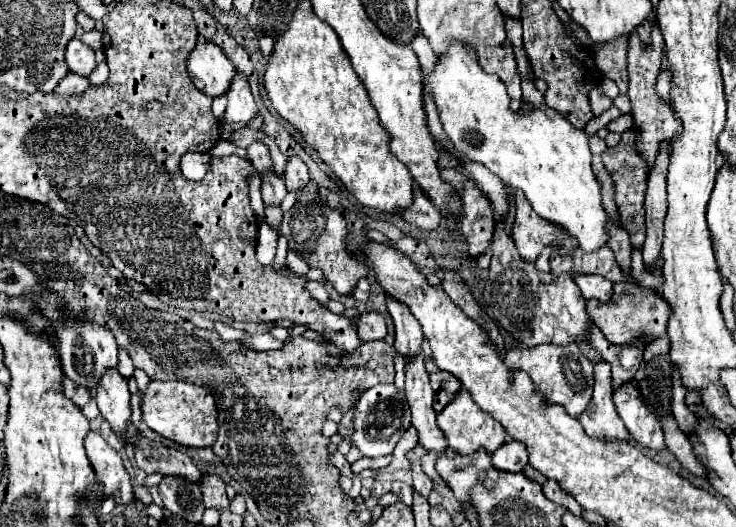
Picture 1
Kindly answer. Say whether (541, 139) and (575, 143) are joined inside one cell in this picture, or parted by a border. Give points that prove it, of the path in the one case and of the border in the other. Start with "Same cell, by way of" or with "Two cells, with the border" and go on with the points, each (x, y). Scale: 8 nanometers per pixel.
Same cell, by way of (573, 141)

